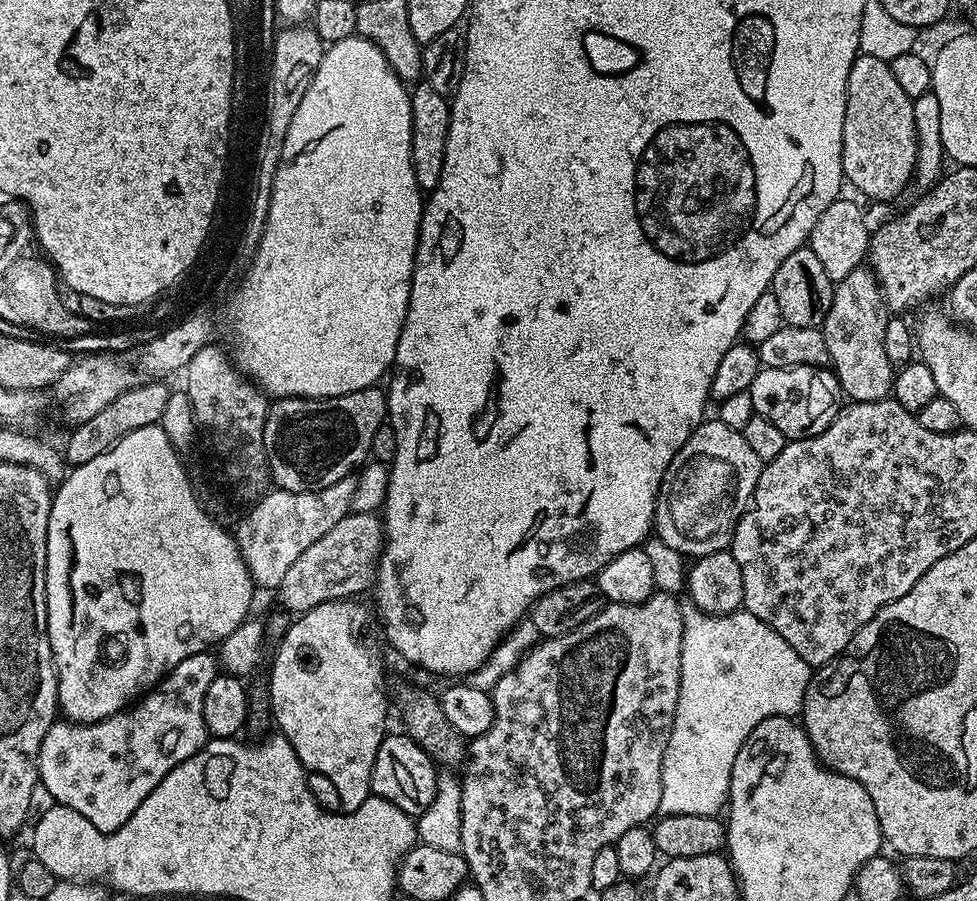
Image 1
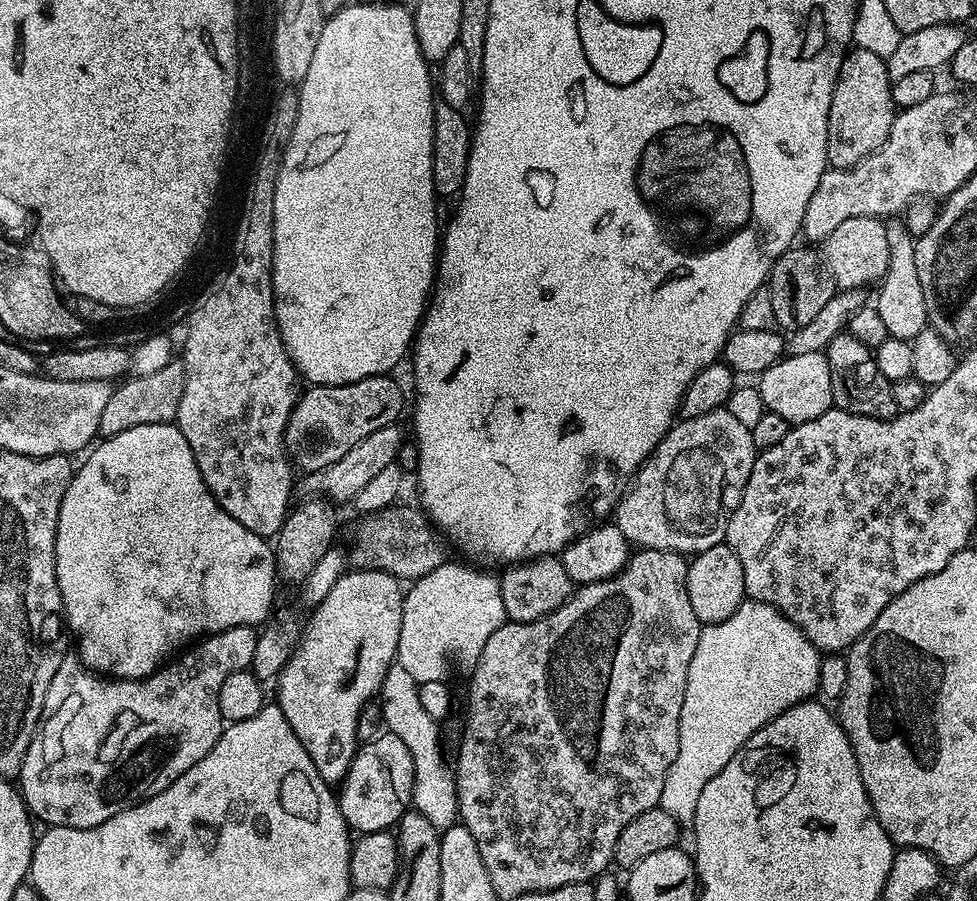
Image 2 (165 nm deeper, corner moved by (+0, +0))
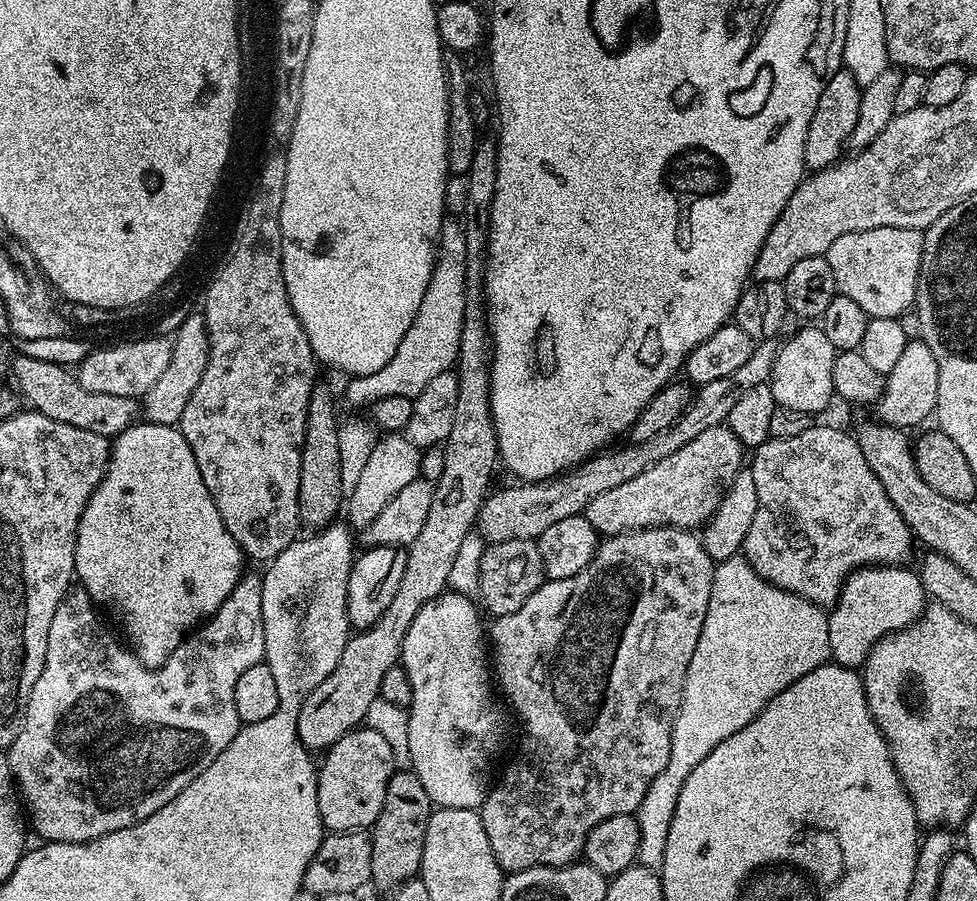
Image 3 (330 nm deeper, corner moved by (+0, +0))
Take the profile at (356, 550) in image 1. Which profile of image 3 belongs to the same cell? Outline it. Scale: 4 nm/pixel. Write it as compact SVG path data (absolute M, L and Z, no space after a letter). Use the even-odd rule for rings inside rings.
M776 340L759 341L750 358L739 370L733 370L731 374L725 374L715 382L699 385L682 418L678 418L674 426L666 426L666 430L653 434L646 442L628 442L625 443L625 448L613 447L611 450L601 451L575 470L551 480L524 482L519 485L521 488L493 491L477 513L475 527L488 544L511 540L536 540L549 526L554 526L554 522L562 522L562 518L574 518L583 514L586 506L594 502L598 494L606 494L606 490L614 490L614 486L622 486L622 482L638 478L642 470L650 470L654 462L670 458L674 450L682 450L686 442L694 442L694 438L698 438L698 434L703 431L721 427L727 421L730 410L734 410L734 406L749 390L771 381L774 362L779 353L780 344Z

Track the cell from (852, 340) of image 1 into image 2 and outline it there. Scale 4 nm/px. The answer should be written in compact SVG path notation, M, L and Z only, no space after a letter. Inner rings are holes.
M845 330L833 338L826 349L828 365L830 366L830 386L832 387L833 405L850 414L862 414L866 418L888 420L897 415L898 409L892 393L893 381L882 374L876 365L876 354L867 348L852 333Z

